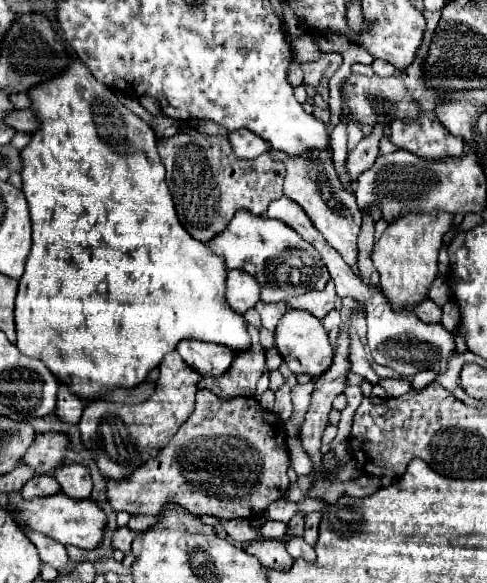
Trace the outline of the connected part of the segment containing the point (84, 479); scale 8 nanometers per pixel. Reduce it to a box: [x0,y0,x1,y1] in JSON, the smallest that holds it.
[53,464,91,498]

